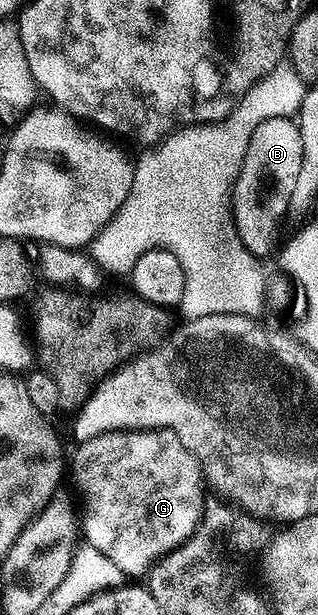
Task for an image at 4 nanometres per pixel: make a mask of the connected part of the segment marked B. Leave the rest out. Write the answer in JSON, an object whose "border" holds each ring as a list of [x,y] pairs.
{"border":[[[283,116],[270,118],[250,134],[238,178],[232,187],[232,217],[238,234],[246,250],[261,258],[267,257],[272,248],[280,218],[289,213],[288,199],[294,190],[294,178],[298,178],[298,170],[302,170],[302,134],[299,127],[284,128],[284,124]]]}

